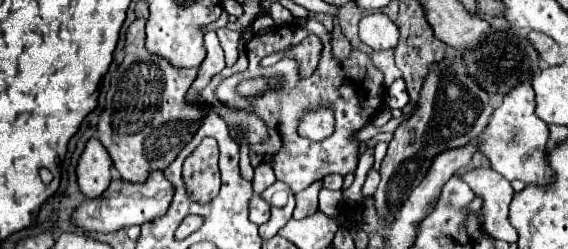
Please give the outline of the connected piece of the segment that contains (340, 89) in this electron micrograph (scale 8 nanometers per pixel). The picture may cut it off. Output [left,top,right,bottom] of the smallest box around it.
[216,18,384,192]

